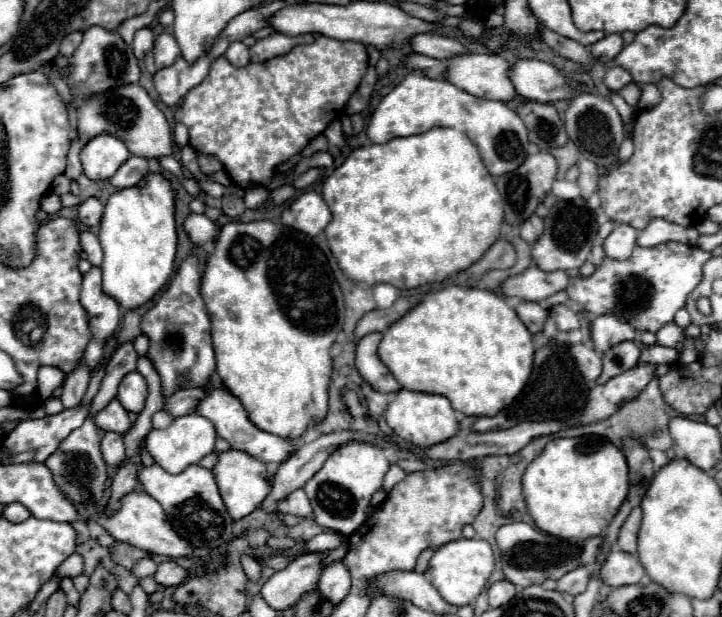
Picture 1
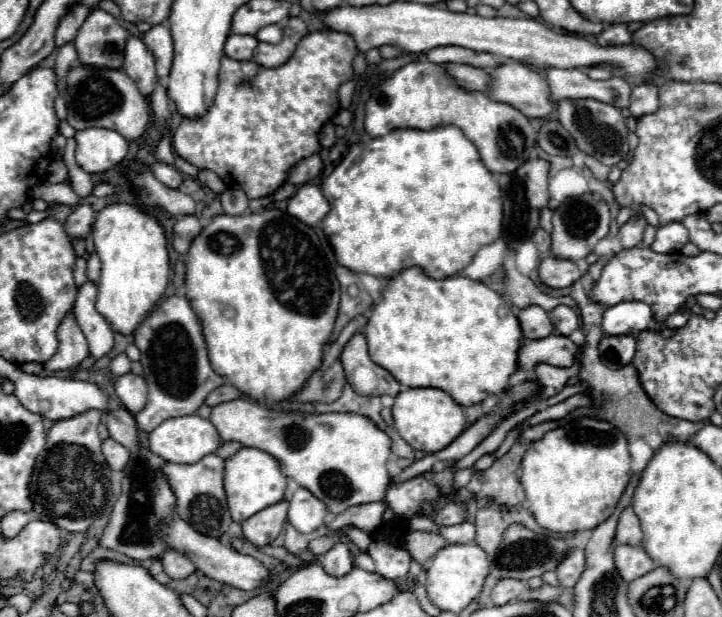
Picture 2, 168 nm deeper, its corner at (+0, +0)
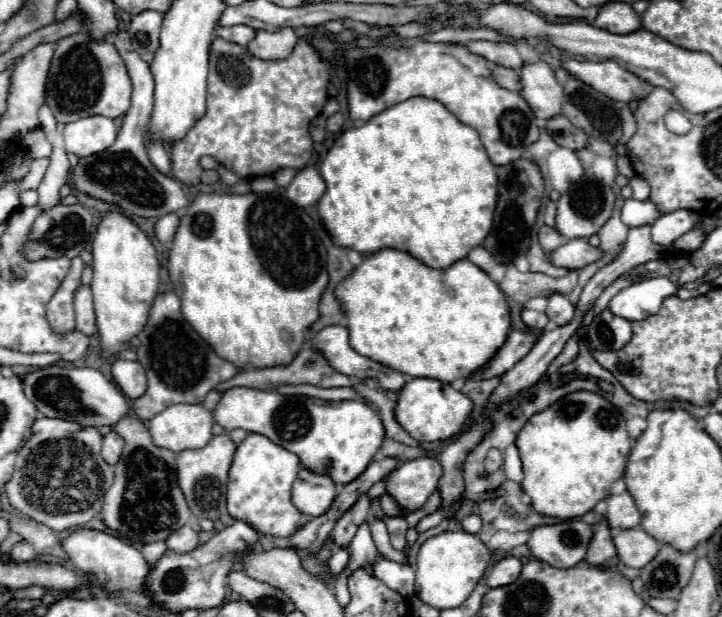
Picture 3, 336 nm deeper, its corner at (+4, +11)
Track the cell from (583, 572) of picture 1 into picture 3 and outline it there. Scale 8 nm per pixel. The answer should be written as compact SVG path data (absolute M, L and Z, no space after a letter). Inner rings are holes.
M567 519L553 525L531 527L529 533L527 547L535 559L567 569L585 559L593 537L593 525L579 519Z

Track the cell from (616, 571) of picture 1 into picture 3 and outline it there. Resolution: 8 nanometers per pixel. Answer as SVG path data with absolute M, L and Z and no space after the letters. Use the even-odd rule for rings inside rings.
M641 527L619 531L613 537L613 545L617 549L621 563L637 569L647 565L655 557L655 553L659 553L661 549L661 543L655 541L651 535L647 535Z

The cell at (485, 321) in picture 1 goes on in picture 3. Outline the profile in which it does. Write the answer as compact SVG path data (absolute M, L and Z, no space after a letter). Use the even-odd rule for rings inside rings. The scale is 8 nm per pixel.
M379 249L363 257L363 263L339 281L333 293L347 317L351 347L361 355L411 377L431 377L443 383L467 379L497 353L511 329L509 305L503 291L469 259L459 259L449 269L431 269L409 253Z

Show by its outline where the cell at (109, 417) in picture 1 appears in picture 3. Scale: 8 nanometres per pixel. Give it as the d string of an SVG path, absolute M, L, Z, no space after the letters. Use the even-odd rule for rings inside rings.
M123 417L113 429L125 439L125 449L115 465L115 481L105 493L101 517L109 529L135 545L163 541L175 529L193 521L191 509L177 483L175 453L153 445L149 429L135 417Z

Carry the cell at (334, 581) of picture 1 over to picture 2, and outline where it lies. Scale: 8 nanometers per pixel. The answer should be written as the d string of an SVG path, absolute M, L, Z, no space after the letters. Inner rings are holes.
M335 544L327 554L321 556L321 566L329 576L345 576L353 568L353 558L347 544Z

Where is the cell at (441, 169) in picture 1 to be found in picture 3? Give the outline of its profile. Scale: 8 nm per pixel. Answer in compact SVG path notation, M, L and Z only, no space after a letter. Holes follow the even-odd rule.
M411 97L411 99L403 101L403 103L397 103L397 105L389 107L389 109L385 109L383 113L371 117L365 125L343 131L335 139L335 143L329 149L327 157L323 159L323 163L321 163L321 175L323 175L325 183L327 183L327 191L325 191L325 195L317 203L319 217L325 223L327 231L331 233L331 239L333 239L335 245L355 249L361 255L371 255L371 253L375 253L379 249L391 247L391 249L399 249L399 251L411 253L415 259L423 261L427 267L447 269L455 261L465 259L467 253L473 247L481 245L483 239L487 237L487 233L491 231L495 203L497 203L497 175L495 175L495 165L487 157L487 151L483 149L483 143L479 139L479 133L475 129L471 129L469 125L463 125L451 111L447 111L447 107L443 103L439 103L435 99Z

